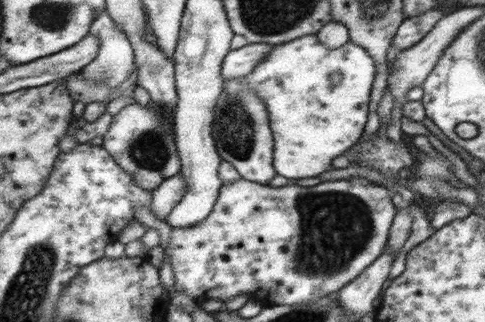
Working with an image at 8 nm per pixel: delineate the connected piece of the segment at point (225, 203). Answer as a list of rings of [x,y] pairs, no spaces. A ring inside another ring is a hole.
[[[243,178],[222,184],[213,210],[205,220],[191,228],[173,228],[171,231],[165,254],[171,262],[175,288],[202,303],[211,298],[225,303],[239,293],[251,294],[251,278],[255,278],[257,270],[251,270],[249,266],[255,264],[255,256],[259,256],[259,252],[265,252],[269,244],[275,244],[279,252],[299,252],[299,270],[279,270],[279,278],[285,278],[277,278],[277,288],[287,286],[285,290],[291,292],[269,290],[269,294],[261,292],[261,296],[269,300],[273,298],[272,304],[275,305],[293,306],[337,294],[384,252],[397,210],[391,201],[392,196],[387,187],[368,182],[365,178],[323,182],[309,188],[291,184],[271,187]]]

